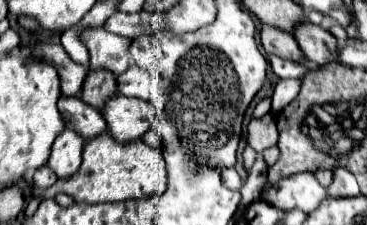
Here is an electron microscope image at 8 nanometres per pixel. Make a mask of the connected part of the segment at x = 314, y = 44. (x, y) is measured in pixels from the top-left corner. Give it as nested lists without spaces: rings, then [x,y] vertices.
[[[301,22],[293,28],[293,36],[299,44],[299,48],[303,50],[305,58],[317,66],[325,66],[327,62],[335,62],[337,60],[337,40],[323,30],[321,26],[315,26],[311,22]]]

